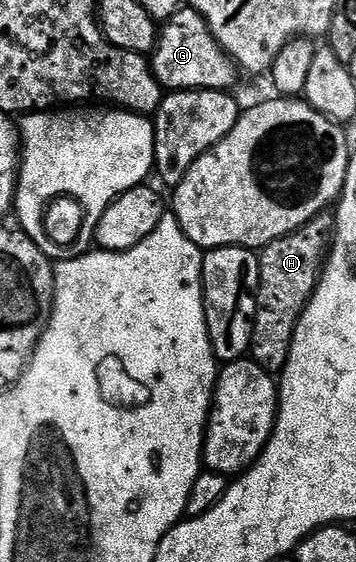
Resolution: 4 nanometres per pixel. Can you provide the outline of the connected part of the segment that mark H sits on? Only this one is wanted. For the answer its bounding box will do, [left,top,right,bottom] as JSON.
[251,211,336,374]

